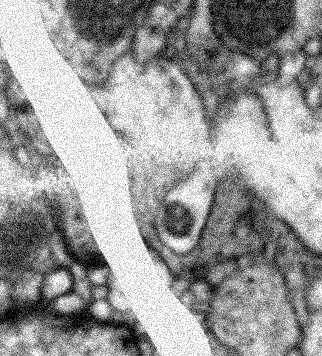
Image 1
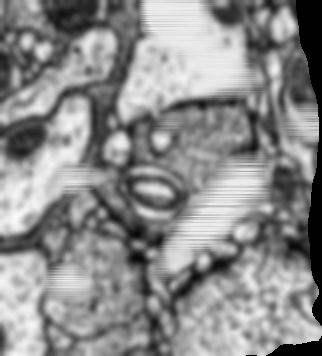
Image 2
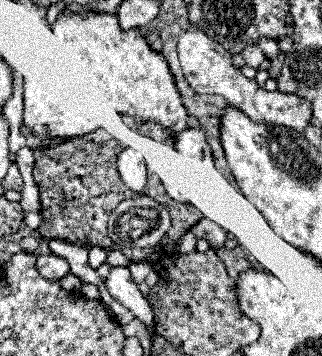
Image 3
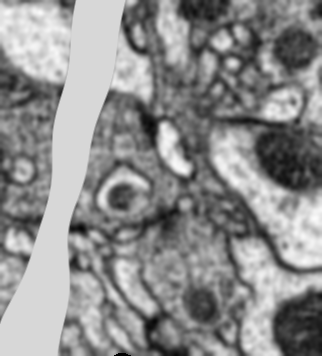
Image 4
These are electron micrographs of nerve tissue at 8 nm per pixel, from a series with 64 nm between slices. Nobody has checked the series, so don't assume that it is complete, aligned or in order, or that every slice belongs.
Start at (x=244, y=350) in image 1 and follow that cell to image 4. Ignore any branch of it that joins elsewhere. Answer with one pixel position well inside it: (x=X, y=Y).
(x=193, y=263)

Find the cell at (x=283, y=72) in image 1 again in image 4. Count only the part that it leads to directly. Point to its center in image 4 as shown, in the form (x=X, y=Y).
(x=220, y=42)

